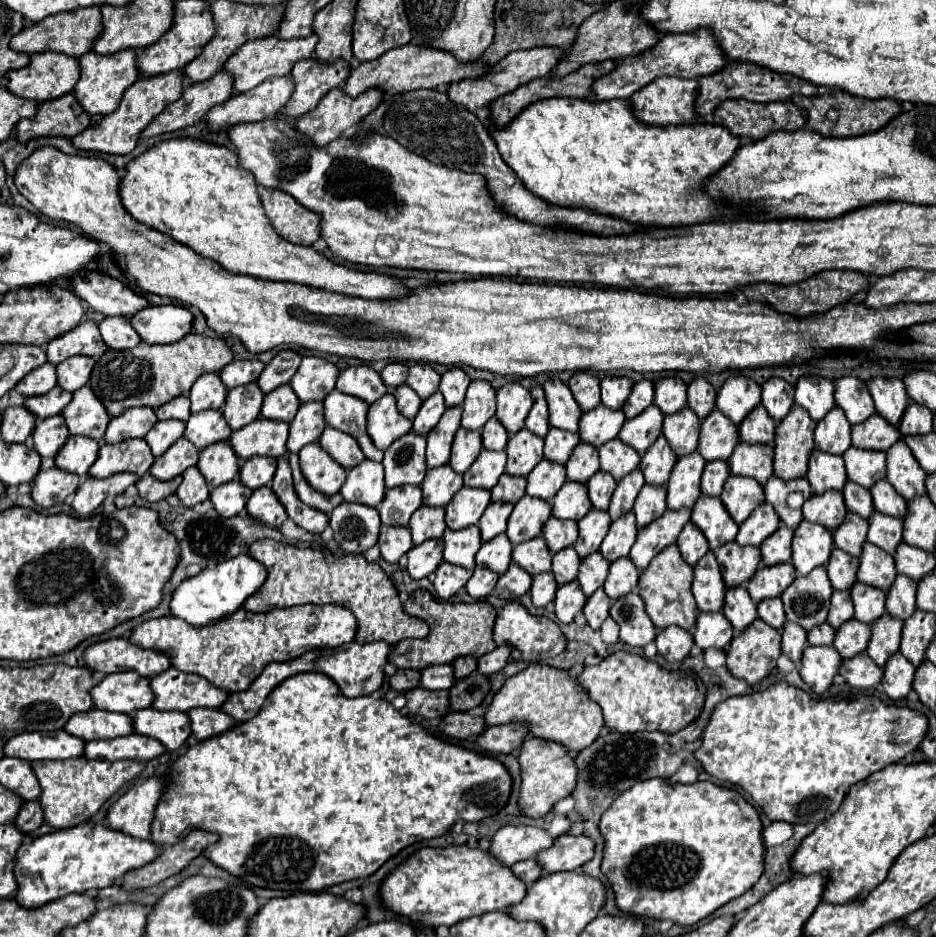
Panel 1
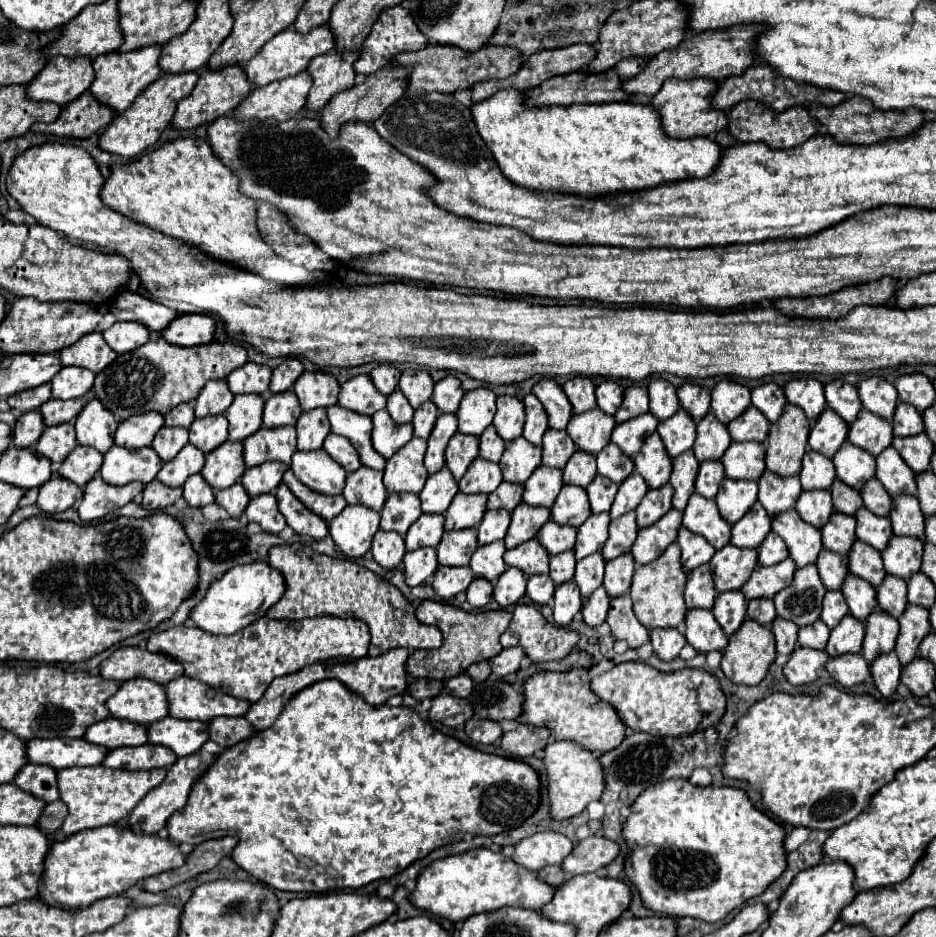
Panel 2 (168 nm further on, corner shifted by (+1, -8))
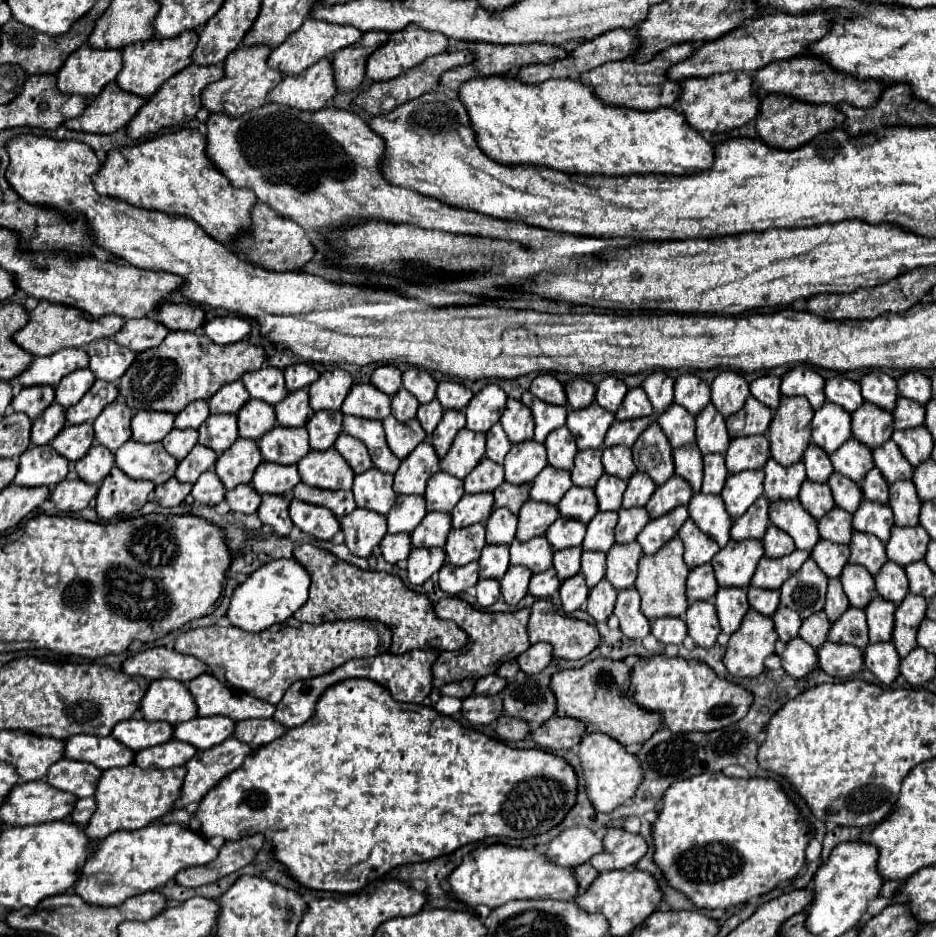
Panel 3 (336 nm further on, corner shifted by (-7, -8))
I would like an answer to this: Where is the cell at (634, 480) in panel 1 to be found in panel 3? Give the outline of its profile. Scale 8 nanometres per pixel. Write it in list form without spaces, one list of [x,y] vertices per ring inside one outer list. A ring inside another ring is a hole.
[[[637,471],[627,481],[627,491],[623,495],[623,507],[641,507],[641,505],[647,505],[647,501],[653,495],[655,487],[657,485],[653,483],[653,479],[649,475]]]

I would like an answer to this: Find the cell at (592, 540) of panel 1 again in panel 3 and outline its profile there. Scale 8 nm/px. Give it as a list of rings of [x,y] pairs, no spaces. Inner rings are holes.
[[[599,511],[591,519],[591,523],[587,525],[583,549],[587,549],[587,551],[609,551],[609,547],[615,543],[615,539],[613,539],[615,525],[617,525],[617,513]]]

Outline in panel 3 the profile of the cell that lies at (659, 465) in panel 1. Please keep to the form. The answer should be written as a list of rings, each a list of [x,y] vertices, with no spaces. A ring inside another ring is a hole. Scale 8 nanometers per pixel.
[[[651,423],[633,445],[633,461],[637,471],[651,475],[651,479],[661,485],[675,473],[673,449],[665,439],[665,433],[657,423]]]

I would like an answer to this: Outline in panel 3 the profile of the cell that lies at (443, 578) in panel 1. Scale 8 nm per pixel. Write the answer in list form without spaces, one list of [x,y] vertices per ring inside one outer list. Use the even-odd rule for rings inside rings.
[[[445,563],[439,571],[439,587],[447,593],[447,595],[459,595],[465,589],[473,587],[479,579],[479,563],[467,563],[463,567],[453,565],[453,563]]]

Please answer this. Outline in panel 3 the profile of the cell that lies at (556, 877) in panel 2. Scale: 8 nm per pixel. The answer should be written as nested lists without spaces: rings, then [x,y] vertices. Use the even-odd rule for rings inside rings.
[[[585,863],[585,865],[581,865],[581,867],[575,869],[575,875],[577,875],[577,881],[579,881],[579,889],[585,891],[585,889],[589,889],[589,885],[595,881],[595,877],[599,875],[599,871],[593,869],[593,865]]]

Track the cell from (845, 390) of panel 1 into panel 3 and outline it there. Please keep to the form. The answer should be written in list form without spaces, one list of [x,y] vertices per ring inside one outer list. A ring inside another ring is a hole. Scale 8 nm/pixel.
[[[843,375],[831,377],[831,379],[825,381],[825,397],[827,397],[827,401],[841,405],[849,413],[863,405],[859,383],[851,381],[851,379],[843,377]]]

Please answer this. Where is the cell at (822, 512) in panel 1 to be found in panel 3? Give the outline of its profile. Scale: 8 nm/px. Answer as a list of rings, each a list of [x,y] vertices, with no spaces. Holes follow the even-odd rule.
[[[805,479],[805,483],[801,485],[799,501],[805,507],[805,511],[809,511],[815,519],[821,519],[835,505],[827,483],[813,483],[809,479]]]

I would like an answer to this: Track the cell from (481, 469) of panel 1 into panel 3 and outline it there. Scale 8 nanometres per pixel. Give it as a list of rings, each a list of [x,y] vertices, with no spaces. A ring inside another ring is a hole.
[[[481,459],[481,463],[465,479],[465,493],[495,491],[503,481],[505,481],[503,465],[493,463],[491,459]]]

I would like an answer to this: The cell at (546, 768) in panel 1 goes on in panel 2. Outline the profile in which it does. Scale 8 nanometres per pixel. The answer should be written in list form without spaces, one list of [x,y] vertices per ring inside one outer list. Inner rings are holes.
[[[549,741],[543,749],[543,763],[547,771],[549,789],[549,815],[551,819],[563,821],[585,809],[587,803],[595,801],[603,793],[603,773],[597,757],[575,741]]]

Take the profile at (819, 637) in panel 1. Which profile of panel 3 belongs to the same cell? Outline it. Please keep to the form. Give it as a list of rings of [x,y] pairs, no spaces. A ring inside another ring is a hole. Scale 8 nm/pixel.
[[[819,611],[817,615],[809,615],[809,619],[805,619],[801,623],[799,629],[799,637],[803,637],[811,647],[821,647],[827,641],[827,633],[829,633],[831,621],[827,619],[825,611]]]

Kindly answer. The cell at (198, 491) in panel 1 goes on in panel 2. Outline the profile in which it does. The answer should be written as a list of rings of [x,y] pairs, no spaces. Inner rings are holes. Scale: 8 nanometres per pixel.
[[[199,473],[191,475],[191,477],[185,481],[183,489],[185,489],[185,491],[183,491],[183,499],[185,499],[191,507],[205,507],[205,505],[209,505],[209,503],[215,501],[213,489],[205,483],[205,479],[203,479]]]

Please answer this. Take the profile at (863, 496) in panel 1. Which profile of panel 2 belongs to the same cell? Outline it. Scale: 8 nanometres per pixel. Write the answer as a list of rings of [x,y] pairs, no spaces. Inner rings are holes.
[[[835,479],[831,485],[831,495],[833,495],[833,507],[839,513],[845,515],[855,515],[855,511],[859,511],[863,507],[863,499],[861,493],[851,489],[849,485],[845,485],[843,481]]]

